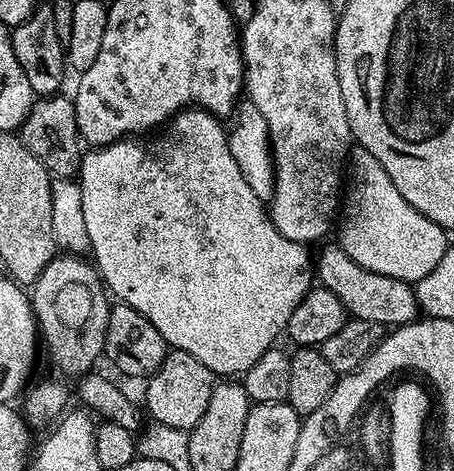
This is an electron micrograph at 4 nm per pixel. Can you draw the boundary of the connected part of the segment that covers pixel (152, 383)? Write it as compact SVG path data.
M170 350L156 373L148 376L144 384L146 385L144 410L154 423L162 423L171 429L190 432L193 427L199 425L200 418L206 413L214 384L213 371L207 369L203 361L191 357L191 353Z

